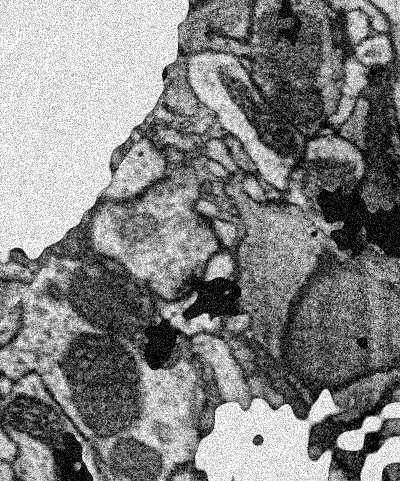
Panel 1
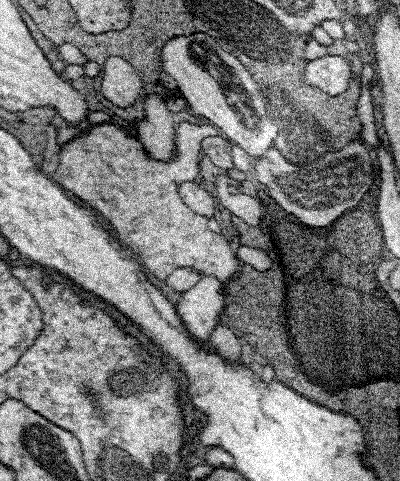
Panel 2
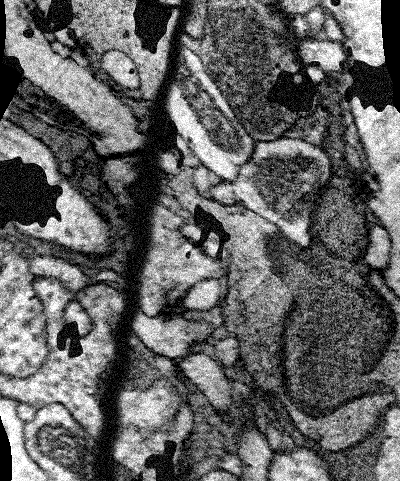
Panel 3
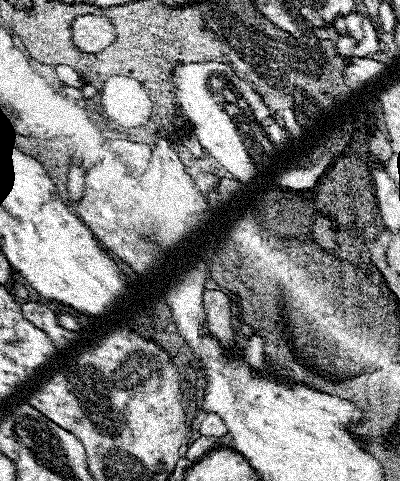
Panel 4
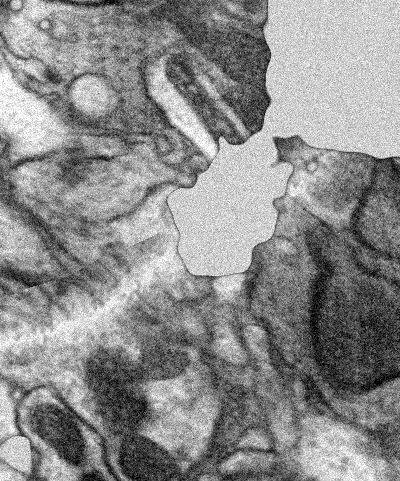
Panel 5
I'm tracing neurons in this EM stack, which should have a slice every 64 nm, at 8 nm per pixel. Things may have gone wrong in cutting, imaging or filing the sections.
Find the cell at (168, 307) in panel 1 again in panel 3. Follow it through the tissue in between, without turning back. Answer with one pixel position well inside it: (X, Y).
(171, 337)

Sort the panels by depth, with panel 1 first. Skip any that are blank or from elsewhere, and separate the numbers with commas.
1, 3, 5, 4, 2

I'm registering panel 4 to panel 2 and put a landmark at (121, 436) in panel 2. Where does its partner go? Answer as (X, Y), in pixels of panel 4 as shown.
(125, 439)

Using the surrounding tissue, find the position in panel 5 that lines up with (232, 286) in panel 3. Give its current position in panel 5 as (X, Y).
(260, 269)

